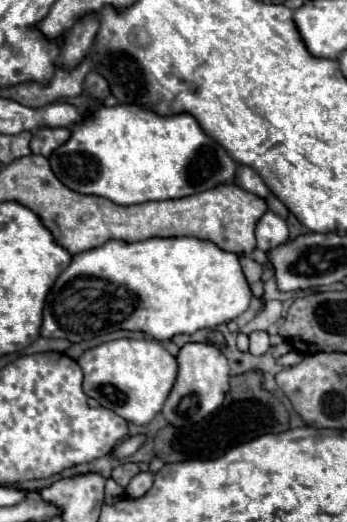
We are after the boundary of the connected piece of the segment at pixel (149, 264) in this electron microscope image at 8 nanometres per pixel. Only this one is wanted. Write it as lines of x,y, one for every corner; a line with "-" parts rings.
198,237
146,239
136,243
108,241
96,249
74,255
68,269
56,279
44,307
42,337
80,343
116,329
128,329
148,333
156,341
166,341
174,335
190,335
200,329
214,329
228,323
242,315
250,301
252,289
242,273
240,257
236,253
222,251
212,241

